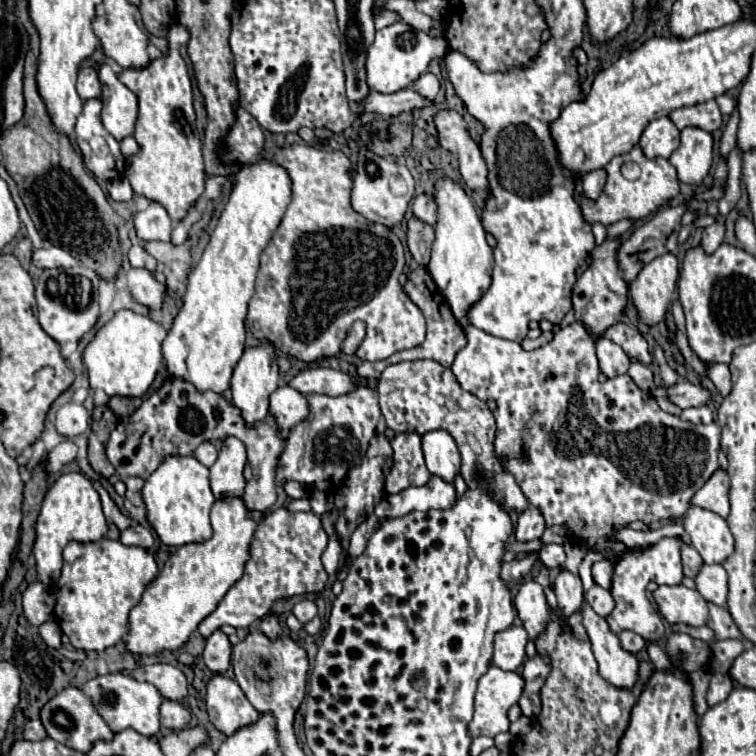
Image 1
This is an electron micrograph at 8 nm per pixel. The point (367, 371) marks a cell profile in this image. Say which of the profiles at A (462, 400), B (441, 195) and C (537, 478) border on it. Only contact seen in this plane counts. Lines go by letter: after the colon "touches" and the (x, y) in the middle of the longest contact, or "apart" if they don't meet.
A: touches (415, 360)
B: touches (444, 298)
C: touches (460, 349)

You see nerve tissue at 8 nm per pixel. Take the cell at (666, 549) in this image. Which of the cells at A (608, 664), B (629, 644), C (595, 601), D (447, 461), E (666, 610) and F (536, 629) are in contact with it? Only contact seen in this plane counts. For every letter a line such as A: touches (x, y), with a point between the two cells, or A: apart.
A: touches (609, 627)
B: touches (635, 633)
C: touches (613, 603)
D: apart
E: touches (661, 616)
F: apart

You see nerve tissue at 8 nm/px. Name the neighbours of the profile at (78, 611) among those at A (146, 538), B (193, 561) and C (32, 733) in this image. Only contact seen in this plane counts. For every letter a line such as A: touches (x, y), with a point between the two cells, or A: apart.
A: touches (134, 545)
B: touches (137, 603)
C: apart

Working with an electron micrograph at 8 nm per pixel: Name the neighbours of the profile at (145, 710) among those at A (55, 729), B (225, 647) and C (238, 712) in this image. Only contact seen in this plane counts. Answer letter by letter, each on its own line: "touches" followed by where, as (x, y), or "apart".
A: touches (96, 710)
B: apart
C: apart

